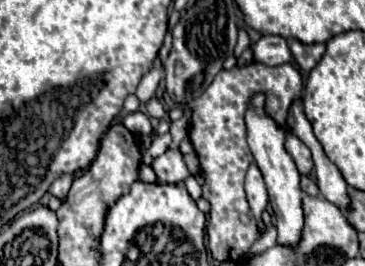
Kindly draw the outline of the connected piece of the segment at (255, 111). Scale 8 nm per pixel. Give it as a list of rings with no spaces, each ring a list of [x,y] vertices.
[[[254,95],[246,113],[246,127],[248,127],[248,145],[254,155],[256,165],[260,167],[268,195],[270,195],[270,205],[276,215],[276,231],[278,231],[278,245],[284,247],[298,247],[302,239],[302,229],[304,229],[304,209],[302,209],[302,189],[300,189],[300,173],[292,161],[292,157],[284,149],[284,139],[286,131],[280,129],[266,113],[264,113],[264,97]]]

